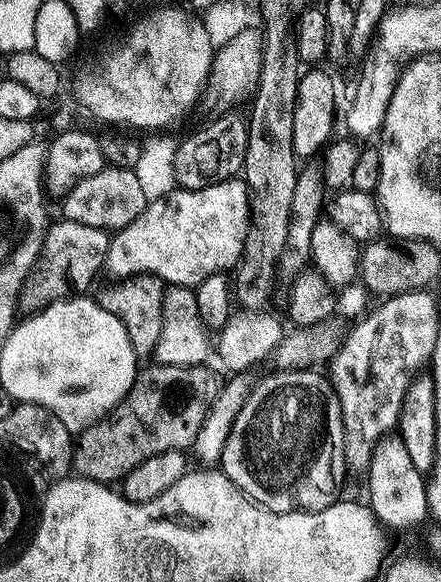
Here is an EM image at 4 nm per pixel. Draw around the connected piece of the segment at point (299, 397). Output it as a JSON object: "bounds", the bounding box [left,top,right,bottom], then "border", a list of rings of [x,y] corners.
{"bounds":[220,369,344,513],"border":[[[295,369],[293,371],[282,371],[286,373],[274,373],[271,377],[266,377],[262,382],[255,384],[246,396],[246,402],[240,407],[240,415],[236,415],[236,423],[232,427],[232,431],[228,435],[228,443],[222,452],[220,462],[221,472],[226,474],[228,479],[232,479],[232,483],[236,483],[236,487],[240,487],[246,493],[250,500],[258,505],[263,505],[266,509],[271,509],[274,513],[311,513],[312,511],[320,511],[324,507],[334,504],[338,493],[338,481],[334,478],[334,465],[341,466],[344,462],[344,451],[342,450],[342,412],[338,403],[338,397],[334,393],[334,387],[330,384],[325,376],[322,377],[321,372],[314,369]]]}

